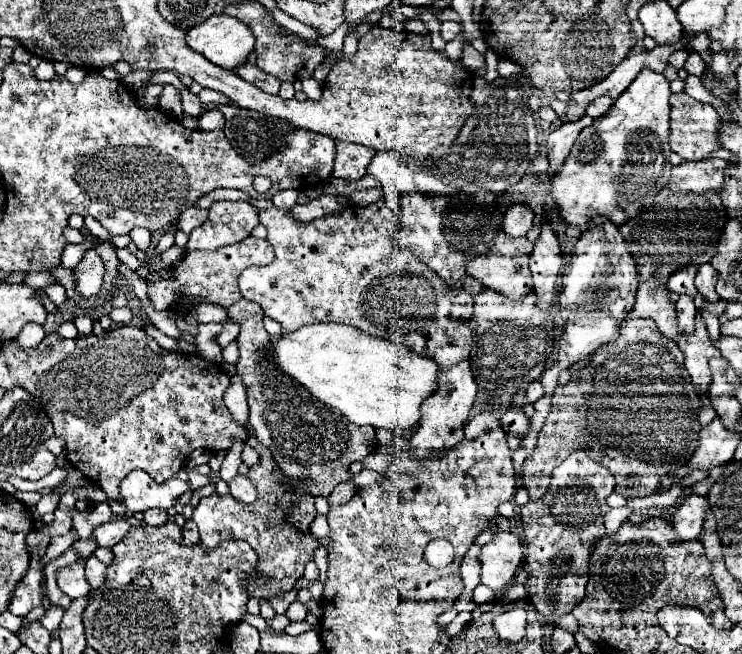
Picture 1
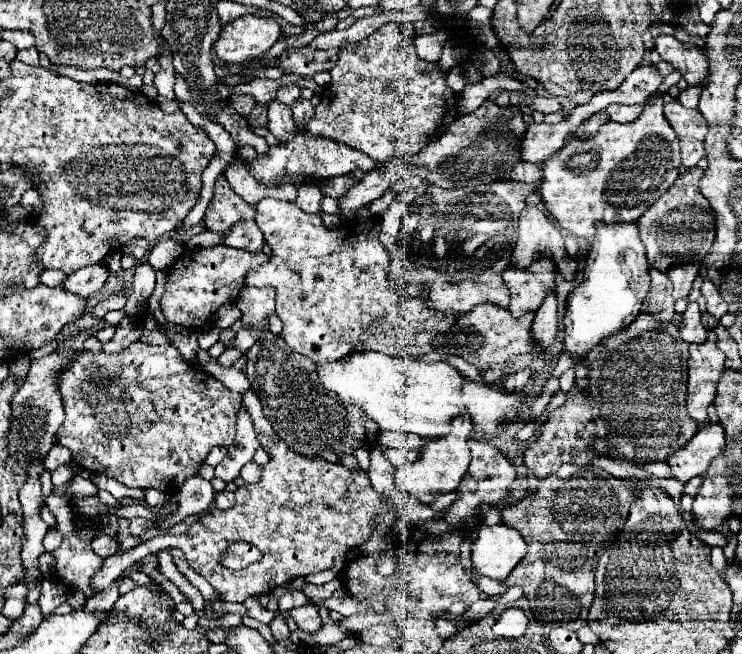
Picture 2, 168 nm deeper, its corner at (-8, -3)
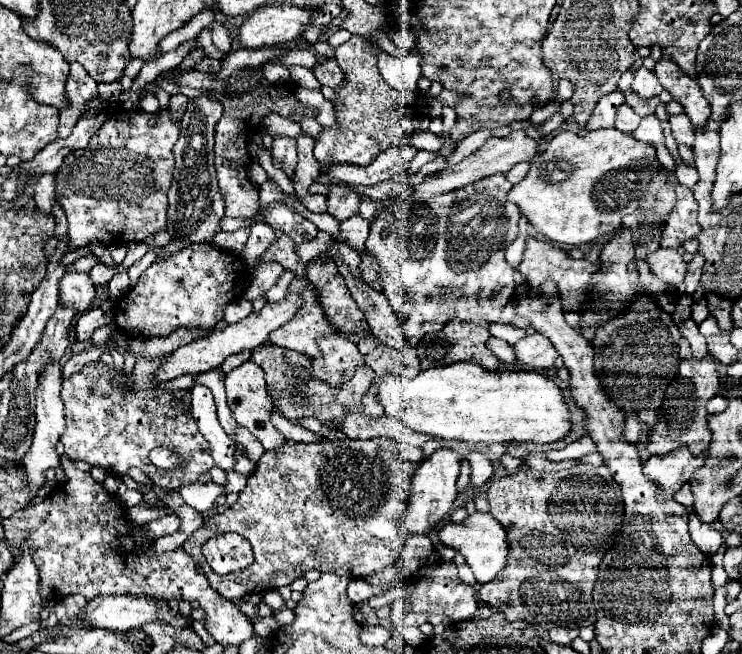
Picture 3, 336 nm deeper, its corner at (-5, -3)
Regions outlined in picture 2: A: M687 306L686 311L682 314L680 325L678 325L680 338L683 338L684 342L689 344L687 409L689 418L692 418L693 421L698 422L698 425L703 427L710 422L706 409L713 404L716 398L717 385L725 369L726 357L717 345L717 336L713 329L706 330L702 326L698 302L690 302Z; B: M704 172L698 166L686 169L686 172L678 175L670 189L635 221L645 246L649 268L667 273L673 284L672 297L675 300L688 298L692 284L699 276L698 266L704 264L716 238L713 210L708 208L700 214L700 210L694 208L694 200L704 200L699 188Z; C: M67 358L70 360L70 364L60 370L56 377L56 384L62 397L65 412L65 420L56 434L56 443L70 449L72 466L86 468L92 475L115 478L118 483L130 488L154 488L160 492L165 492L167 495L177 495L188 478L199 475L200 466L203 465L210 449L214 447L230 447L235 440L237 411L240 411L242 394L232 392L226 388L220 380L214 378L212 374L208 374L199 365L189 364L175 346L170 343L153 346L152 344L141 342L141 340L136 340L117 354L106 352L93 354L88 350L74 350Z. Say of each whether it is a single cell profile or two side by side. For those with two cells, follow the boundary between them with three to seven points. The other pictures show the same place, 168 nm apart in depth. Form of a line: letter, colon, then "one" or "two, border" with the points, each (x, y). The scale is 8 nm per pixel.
A: two, border (709, 330), (702, 342), (692, 342), (689, 345)
B: two, border (697, 266), (694, 263), (676, 265), (672, 266), (667, 272)
C: one

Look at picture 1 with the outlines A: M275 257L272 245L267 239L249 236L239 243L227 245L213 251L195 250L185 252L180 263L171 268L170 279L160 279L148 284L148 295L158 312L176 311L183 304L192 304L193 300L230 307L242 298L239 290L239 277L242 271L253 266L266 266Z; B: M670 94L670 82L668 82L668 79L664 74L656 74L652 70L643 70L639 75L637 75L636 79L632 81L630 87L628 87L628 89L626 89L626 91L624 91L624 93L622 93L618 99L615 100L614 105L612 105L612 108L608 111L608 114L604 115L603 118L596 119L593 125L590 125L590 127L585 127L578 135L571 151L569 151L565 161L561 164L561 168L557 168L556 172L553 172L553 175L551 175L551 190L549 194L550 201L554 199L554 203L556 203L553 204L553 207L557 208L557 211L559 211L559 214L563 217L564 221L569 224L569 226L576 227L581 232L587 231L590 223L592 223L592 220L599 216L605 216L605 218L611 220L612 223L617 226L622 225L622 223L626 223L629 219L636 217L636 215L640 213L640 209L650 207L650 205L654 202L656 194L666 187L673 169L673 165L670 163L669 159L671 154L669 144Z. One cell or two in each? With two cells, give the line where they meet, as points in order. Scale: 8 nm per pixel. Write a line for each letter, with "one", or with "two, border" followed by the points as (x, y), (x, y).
A: one
B: one

